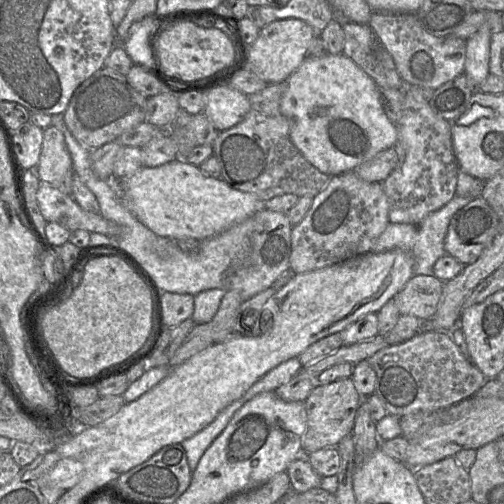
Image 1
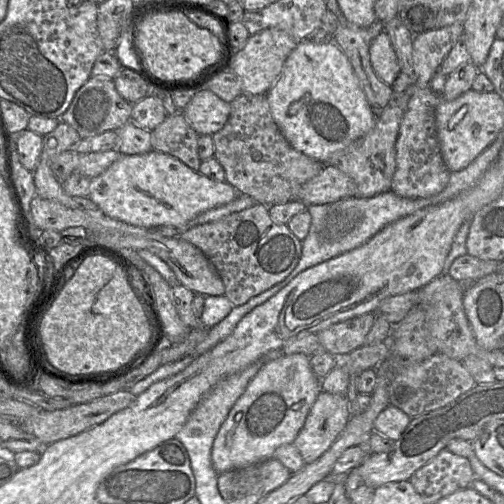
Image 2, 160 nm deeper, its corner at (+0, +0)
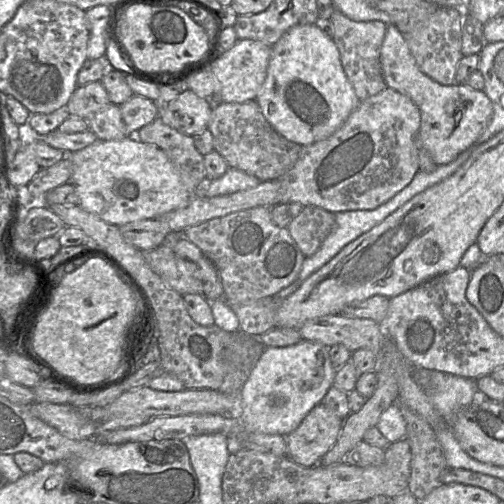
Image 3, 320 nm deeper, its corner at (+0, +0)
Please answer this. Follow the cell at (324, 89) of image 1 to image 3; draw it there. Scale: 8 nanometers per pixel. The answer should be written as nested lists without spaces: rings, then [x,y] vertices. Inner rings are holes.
[[[315,24],[293,26],[272,45],[267,76],[257,94],[256,101],[271,127],[287,140],[300,146],[331,136],[360,103],[344,72],[340,52],[333,38],[326,35]]]

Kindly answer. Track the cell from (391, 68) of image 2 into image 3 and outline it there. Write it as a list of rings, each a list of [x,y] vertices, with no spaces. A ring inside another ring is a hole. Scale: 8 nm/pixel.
[[[395,25],[387,26],[380,64],[387,87],[406,95],[419,108],[419,148],[424,149],[437,166],[454,161],[478,139],[491,121],[493,104],[485,92],[473,90],[465,84],[441,85],[424,74]]]

